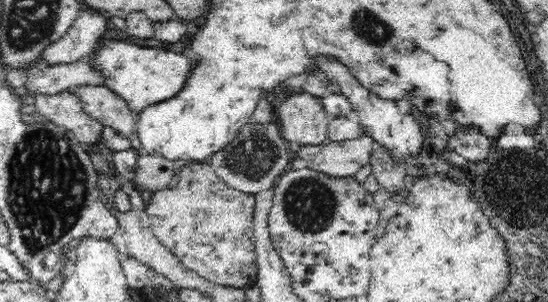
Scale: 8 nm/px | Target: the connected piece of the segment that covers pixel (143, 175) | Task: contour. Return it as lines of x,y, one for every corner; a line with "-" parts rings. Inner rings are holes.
142,152
134,164
134,178
131,180
141,190
160,191
173,185
176,169
172,160
161,154

